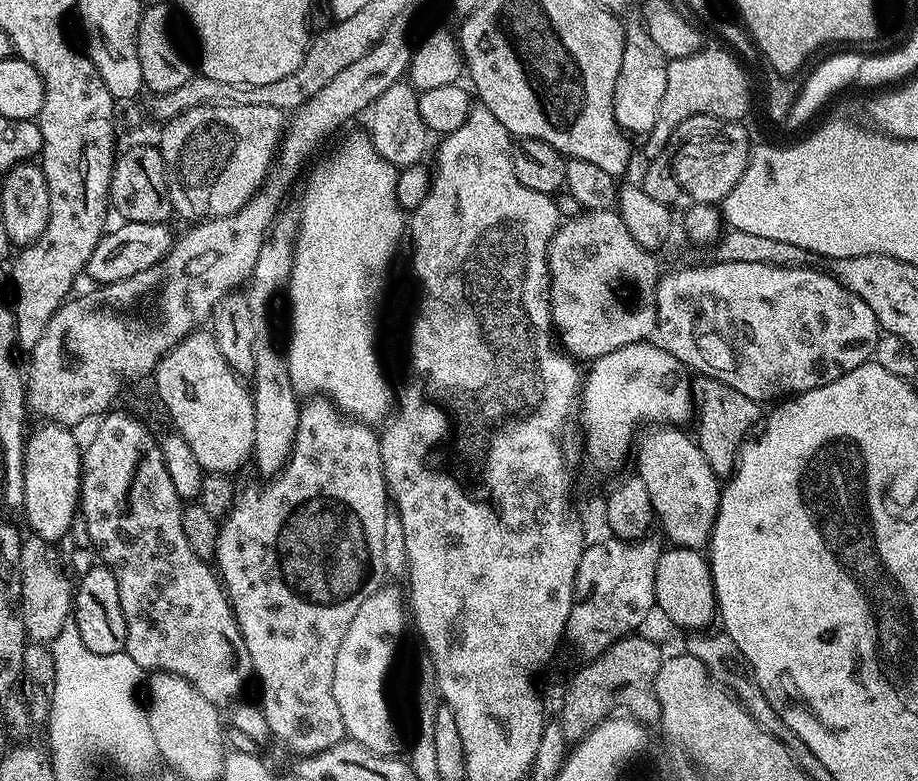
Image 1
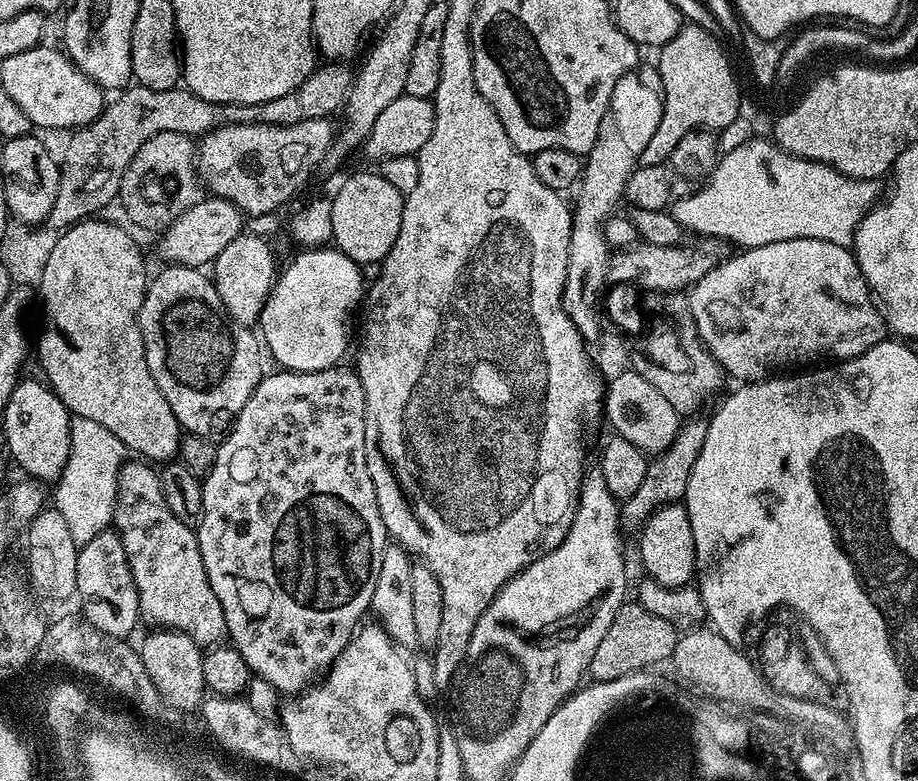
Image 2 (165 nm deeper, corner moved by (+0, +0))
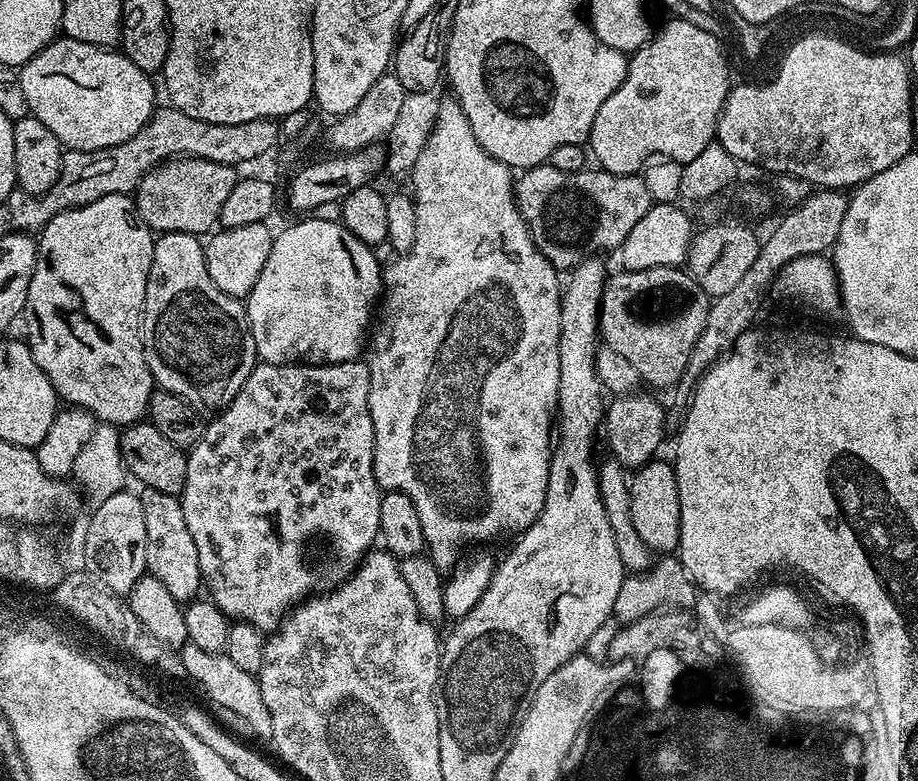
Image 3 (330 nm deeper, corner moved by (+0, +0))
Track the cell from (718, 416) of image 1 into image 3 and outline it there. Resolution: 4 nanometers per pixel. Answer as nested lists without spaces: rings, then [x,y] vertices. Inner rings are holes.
[[[679,267],[618,272],[617,276],[609,275],[604,285],[599,335],[610,350],[622,354],[622,358],[627,358],[634,365],[645,385],[671,389],[682,378],[686,362],[690,362],[690,350],[694,350],[694,342],[698,342],[706,326],[710,298],[696,285],[691,275]]]

